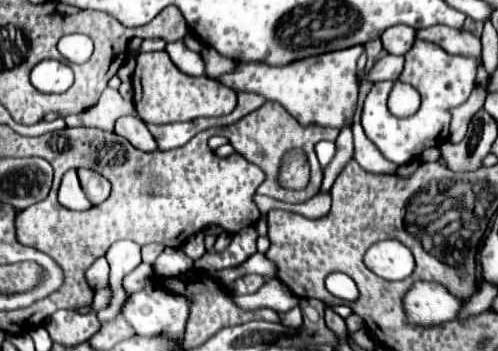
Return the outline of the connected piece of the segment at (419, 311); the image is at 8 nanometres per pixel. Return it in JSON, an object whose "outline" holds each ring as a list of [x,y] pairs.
{"outline":[[[416,282],[404,296],[404,308],[410,316],[410,324],[434,326],[452,320],[460,310],[458,300],[434,282]]]}

